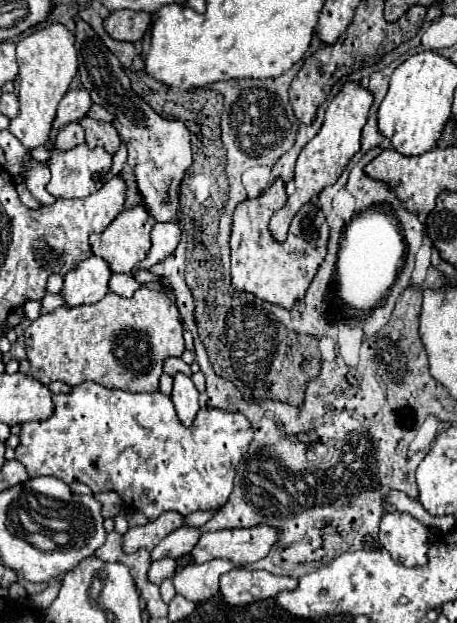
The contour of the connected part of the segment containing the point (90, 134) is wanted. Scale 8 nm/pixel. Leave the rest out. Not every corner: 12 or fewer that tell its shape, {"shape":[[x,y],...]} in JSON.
{"shape":[[83,117],[89,149],[103,147],[111,155],[119,151],[121,137],[111,123]]}

